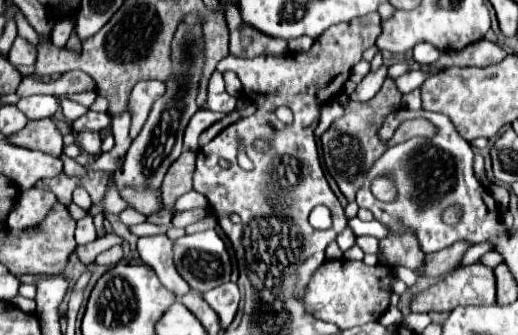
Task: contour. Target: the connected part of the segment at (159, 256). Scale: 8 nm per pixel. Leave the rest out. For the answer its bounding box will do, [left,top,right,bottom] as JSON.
[137,236,191,298]

